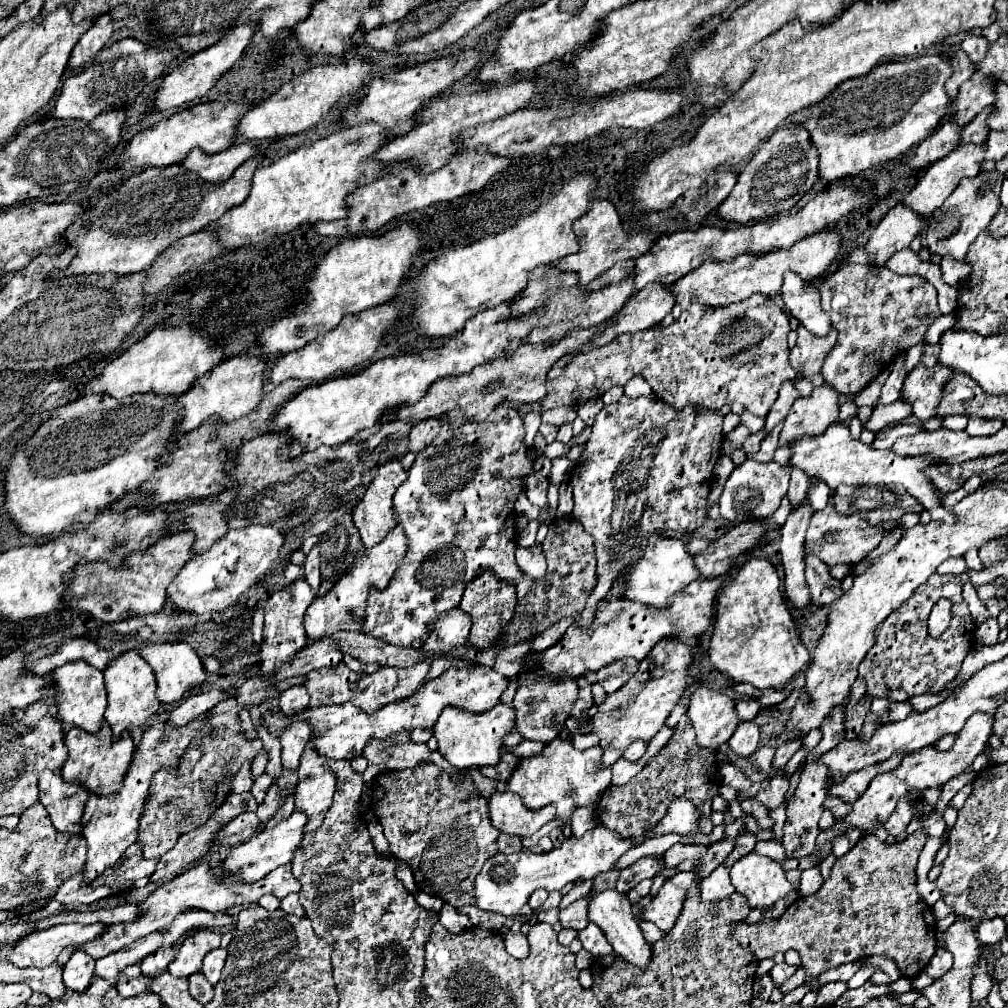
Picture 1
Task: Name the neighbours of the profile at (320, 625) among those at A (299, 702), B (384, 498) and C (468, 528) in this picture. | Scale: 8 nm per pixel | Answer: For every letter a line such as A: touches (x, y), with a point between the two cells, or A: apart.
A: apart
B: touches (383, 539)
C: touches (390, 579)

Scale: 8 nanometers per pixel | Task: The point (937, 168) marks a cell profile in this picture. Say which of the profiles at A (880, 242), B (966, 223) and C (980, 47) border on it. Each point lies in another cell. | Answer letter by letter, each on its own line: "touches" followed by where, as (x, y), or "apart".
A: touches (914, 210)
B: touches (952, 191)
C: apart

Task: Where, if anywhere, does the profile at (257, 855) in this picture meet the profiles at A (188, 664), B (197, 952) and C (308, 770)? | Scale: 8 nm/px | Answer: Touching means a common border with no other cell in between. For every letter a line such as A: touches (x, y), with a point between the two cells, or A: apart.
A: apart
B: apart
C: touches (306, 818)

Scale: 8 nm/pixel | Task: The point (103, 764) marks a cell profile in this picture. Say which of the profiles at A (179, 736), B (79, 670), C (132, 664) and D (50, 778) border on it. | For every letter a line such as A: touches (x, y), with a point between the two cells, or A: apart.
A: touches (120, 783)
B: touches (86, 730)
C: touches (111, 732)
D: touches (73, 782)

